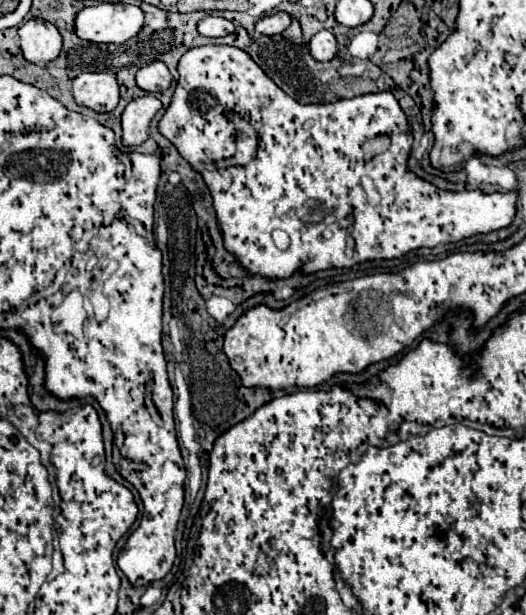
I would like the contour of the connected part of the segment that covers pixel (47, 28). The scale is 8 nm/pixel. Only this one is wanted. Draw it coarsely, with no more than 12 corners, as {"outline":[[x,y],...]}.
{"outline":[[29,19],[17,29],[29,63],[49,63],[61,51],[57,27]]}

